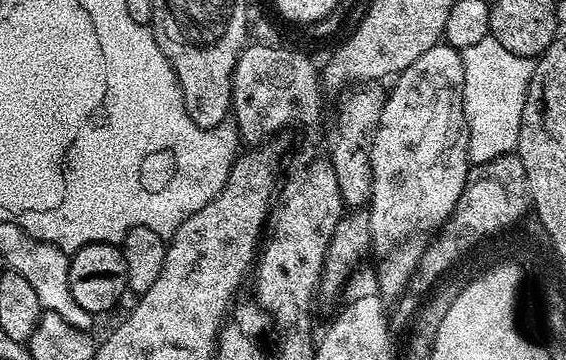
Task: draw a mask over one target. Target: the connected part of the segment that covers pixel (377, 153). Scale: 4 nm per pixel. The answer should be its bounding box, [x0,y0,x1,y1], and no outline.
[368,41,471,296]

